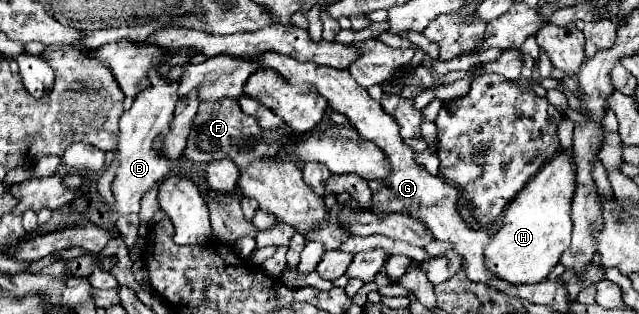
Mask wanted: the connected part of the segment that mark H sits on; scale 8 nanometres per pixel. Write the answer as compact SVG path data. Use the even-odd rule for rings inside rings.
M561 151L547 161L535 177L515 195L503 213L501 227L485 247L485 267L499 279L513 285L541 283L559 263L561 253L571 243L571 213L569 205L575 193L575 167L571 155Z

